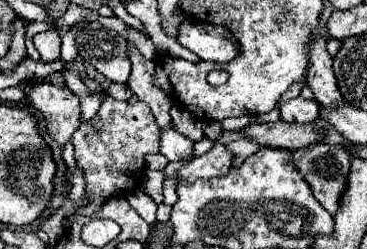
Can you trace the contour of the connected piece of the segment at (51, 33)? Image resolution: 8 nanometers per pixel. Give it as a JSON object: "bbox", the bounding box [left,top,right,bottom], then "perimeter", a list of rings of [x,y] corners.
{"bbox":[33,29,61,61],"perimeter":[[[49,29],[45,33],[37,33],[33,37],[33,41],[35,41],[35,49],[41,53],[41,57],[45,61],[59,59],[59,53],[61,53],[61,35],[57,33],[57,29]]]}

